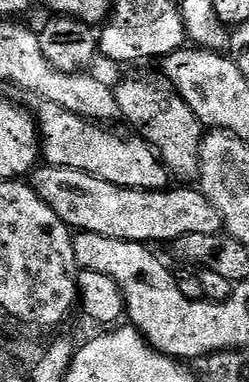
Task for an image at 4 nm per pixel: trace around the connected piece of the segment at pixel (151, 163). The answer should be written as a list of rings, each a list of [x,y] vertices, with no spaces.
[[[41,100],[37,105],[40,106],[34,109],[34,116],[41,136],[40,152],[47,164],[86,171],[98,179],[106,179],[127,189],[169,188],[170,174],[167,166],[143,137],[127,137],[124,133],[115,133],[107,124],[79,117],[66,107],[58,107],[58,103]]]

